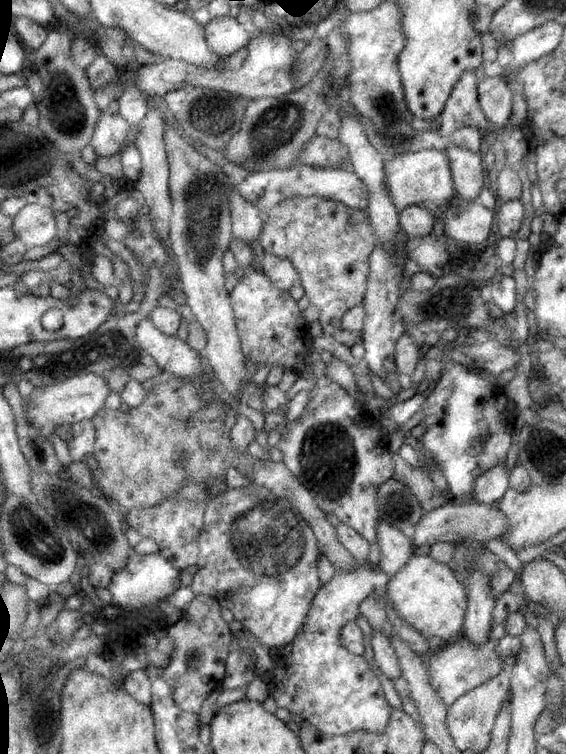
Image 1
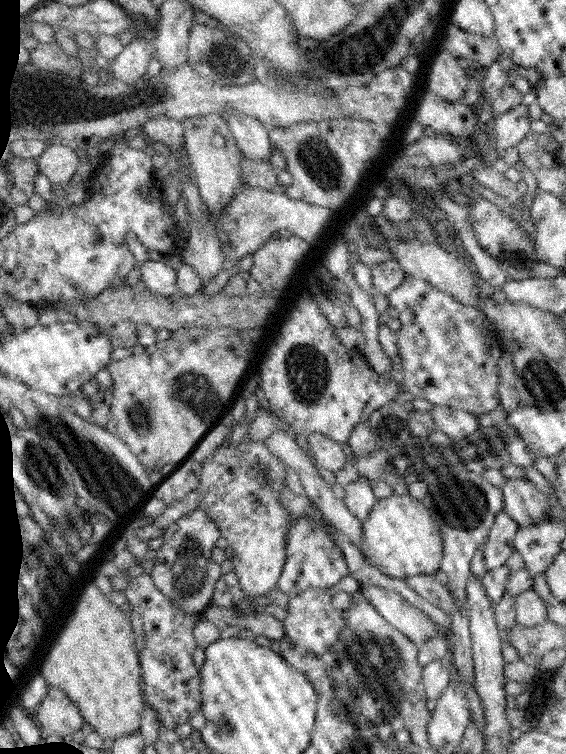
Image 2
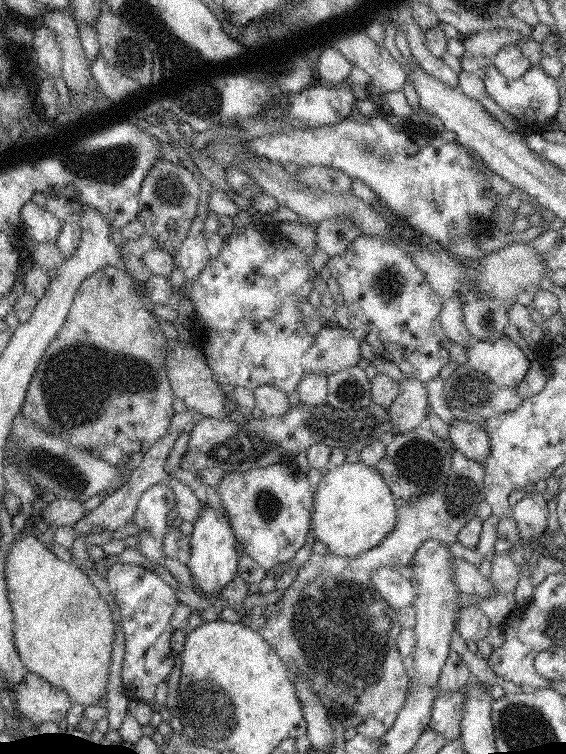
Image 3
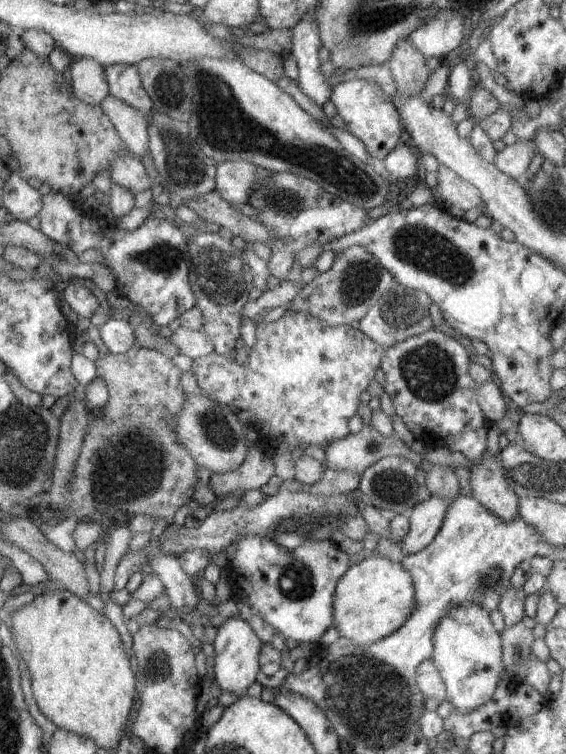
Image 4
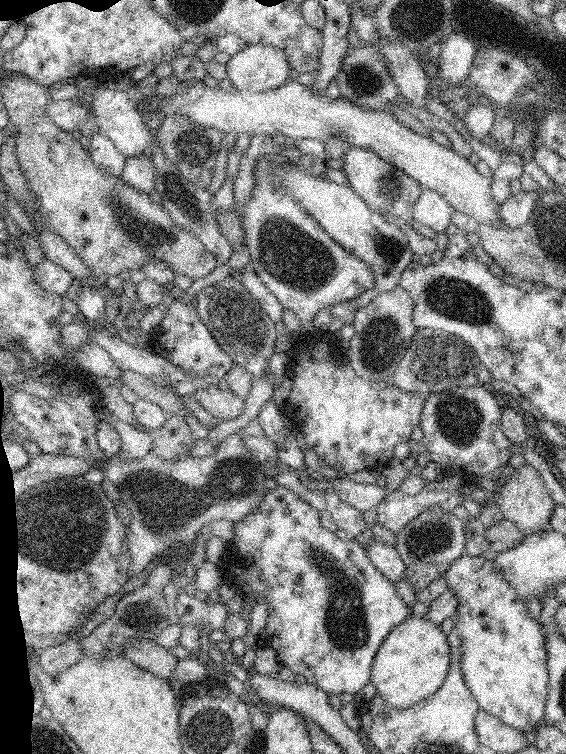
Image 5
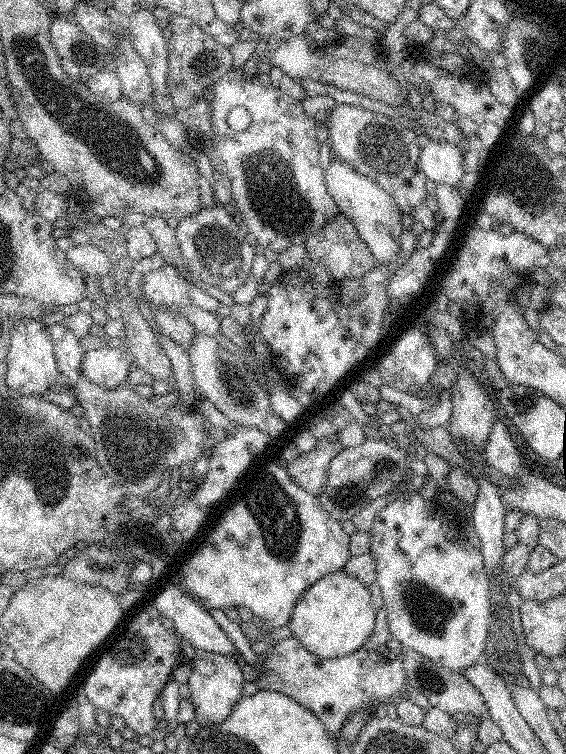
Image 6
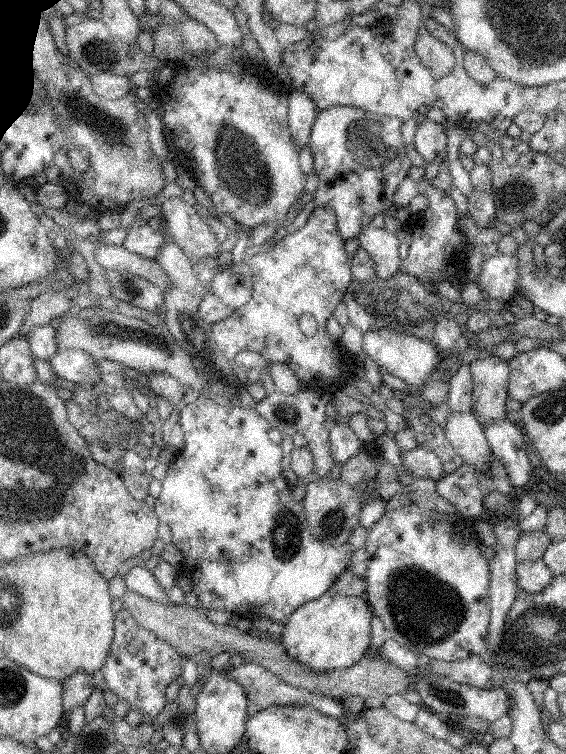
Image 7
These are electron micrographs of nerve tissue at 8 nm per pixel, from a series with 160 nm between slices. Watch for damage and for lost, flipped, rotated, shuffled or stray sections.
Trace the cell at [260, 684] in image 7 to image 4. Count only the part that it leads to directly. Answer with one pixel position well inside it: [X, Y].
[370, 693]

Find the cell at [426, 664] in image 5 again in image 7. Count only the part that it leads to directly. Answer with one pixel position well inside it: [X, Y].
[331, 633]

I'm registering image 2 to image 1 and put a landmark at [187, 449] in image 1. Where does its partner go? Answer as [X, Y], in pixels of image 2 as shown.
[206, 395]

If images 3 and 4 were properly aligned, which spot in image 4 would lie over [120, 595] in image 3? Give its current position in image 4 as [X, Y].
[148, 665]

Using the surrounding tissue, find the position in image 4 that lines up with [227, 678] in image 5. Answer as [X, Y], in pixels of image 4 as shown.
[175, 613]

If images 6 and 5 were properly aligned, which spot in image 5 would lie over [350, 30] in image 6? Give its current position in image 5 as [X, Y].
[353, 81]

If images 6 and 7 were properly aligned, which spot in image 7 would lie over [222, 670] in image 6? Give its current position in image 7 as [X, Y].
[233, 679]

